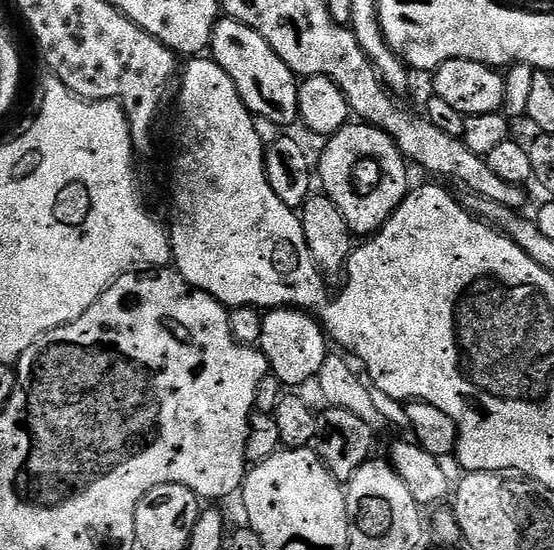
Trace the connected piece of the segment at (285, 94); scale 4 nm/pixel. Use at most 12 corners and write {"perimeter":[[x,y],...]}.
{"perimeter":[[222,16],[211,57],[241,102],[298,120],[299,78],[251,27]]}

